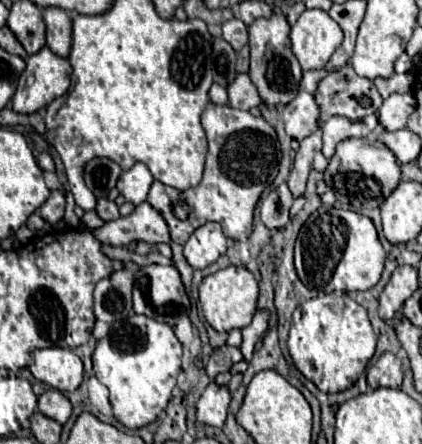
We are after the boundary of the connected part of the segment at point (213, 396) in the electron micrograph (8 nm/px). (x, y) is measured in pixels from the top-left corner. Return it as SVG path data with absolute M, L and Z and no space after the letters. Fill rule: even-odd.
M214 381L202 391L196 403L198 421L212 427L224 427L226 411L230 405L230 391L226 385L216 385Z

